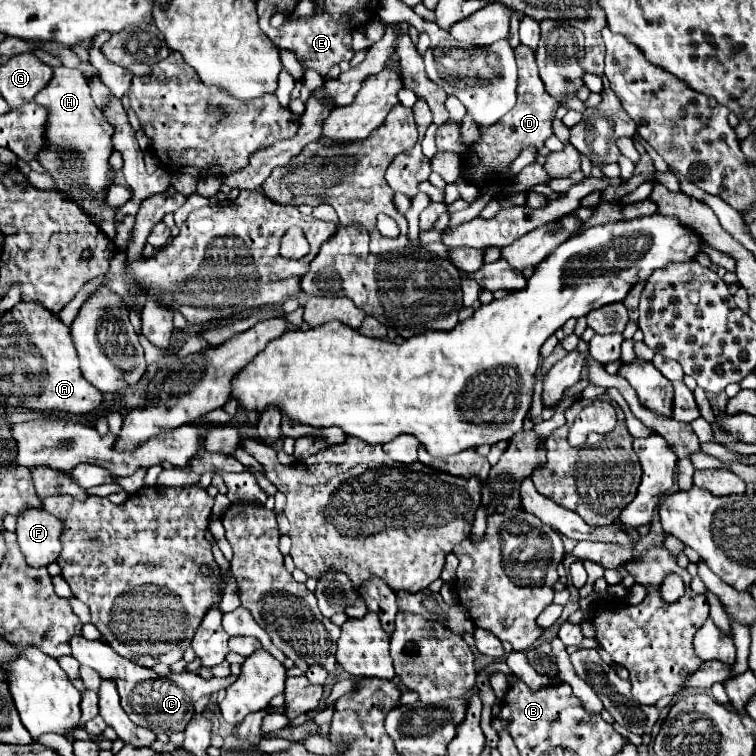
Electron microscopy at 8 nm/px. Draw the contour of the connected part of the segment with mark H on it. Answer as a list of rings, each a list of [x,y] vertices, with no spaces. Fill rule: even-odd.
[[[56,67],[52,81],[36,95],[34,101],[48,109],[48,129],[44,133],[48,145],[40,149],[38,161],[54,179],[54,191],[70,193],[70,201],[76,201],[84,211],[88,211],[88,215],[94,215],[100,229],[110,239],[114,239],[116,209],[100,203],[106,199],[108,189],[114,185],[114,177],[110,175],[112,167],[108,163],[110,155],[114,153],[112,125],[104,121],[102,111],[94,105],[84,75],[78,69]]]

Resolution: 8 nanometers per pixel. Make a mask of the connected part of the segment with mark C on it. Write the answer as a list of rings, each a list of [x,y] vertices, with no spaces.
[[[74,637],[70,641],[70,647],[72,647],[72,655],[80,661],[80,665],[88,665],[102,679],[110,679],[116,683],[118,693],[120,693],[120,705],[128,713],[130,721],[138,727],[146,727],[146,729],[154,731],[156,735],[160,735],[160,733],[172,735],[172,733],[184,731],[184,727],[188,725],[188,721],[194,715],[194,703],[204,695],[212,695],[220,689],[226,689],[238,677],[238,675],[230,675],[226,679],[208,679],[206,681],[198,673],[188,673],[188,671],[170,673],[170,675],[162,677],[162,675],[156,675],[148,667],[140,667],[140,665],[124,659],[104,641],[88,641],[84,637]]]

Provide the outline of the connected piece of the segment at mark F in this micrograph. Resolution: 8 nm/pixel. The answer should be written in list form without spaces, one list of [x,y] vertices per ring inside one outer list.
[[[28,509],[18,515],[18,545],[32,567],[46,567],[60,557],[64,523],[46,509]]]

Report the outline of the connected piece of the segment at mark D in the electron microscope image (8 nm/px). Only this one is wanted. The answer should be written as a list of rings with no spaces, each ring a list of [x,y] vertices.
[[[518,45],[516,49],[516,63],[518,63],[518,101],[510,113],[506,113],[496,125],[488,125],[480,129],[480,139],[472,145],[466,145],[460,135],[460,123],[446,121],[436,131],[436,147],[438,151],[450,151],[460,155],[462,159],[462,179],[476,187],[486,187],[492,183],[506,183],[512,181],[516,175],[510,171],[512,161],[518,157],[518,153],[534,145],[538,149],[544,147],[544,141],[552,135],[552,119],[556,115],[556,109],[560,103],[550,97],[544,89],[544,83],[538,75],[534,51],[526,45]]]

